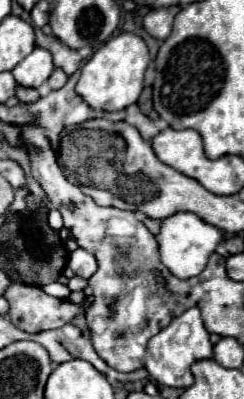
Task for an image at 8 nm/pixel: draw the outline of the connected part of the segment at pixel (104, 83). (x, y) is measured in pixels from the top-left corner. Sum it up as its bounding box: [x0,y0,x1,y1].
[75,32,149,110]

